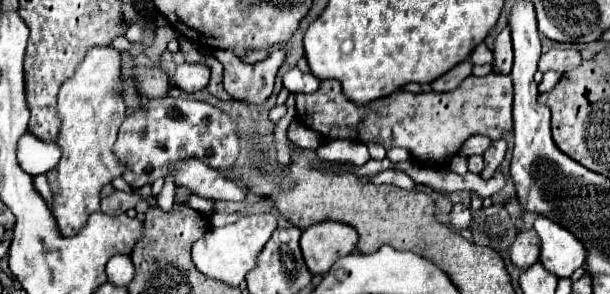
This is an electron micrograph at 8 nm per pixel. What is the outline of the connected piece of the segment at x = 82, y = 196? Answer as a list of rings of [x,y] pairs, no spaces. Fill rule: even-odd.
[[[92,47],[86,51],[76,73],[60,87],[58,113],[62,129],[58,145],[62,149],[62,159],[52,175],[48,173],[46,177],[54,189],[52,211],[64,237],[76,235],[86,225],[88,217],[100,209],[100,189],[124,171],[124,163],[112,151],[118,129],[126,117],[120,69],[122,53],[118,49]]]

